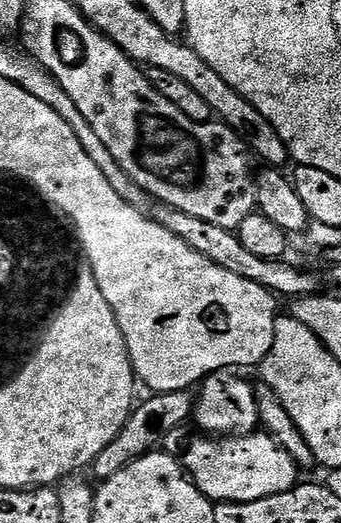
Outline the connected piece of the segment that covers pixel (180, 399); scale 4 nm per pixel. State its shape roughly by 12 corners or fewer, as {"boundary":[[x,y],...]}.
{"boundary":[[190,390],[142,400],[97,453],[96,480],[113,477],[192,418]]}

